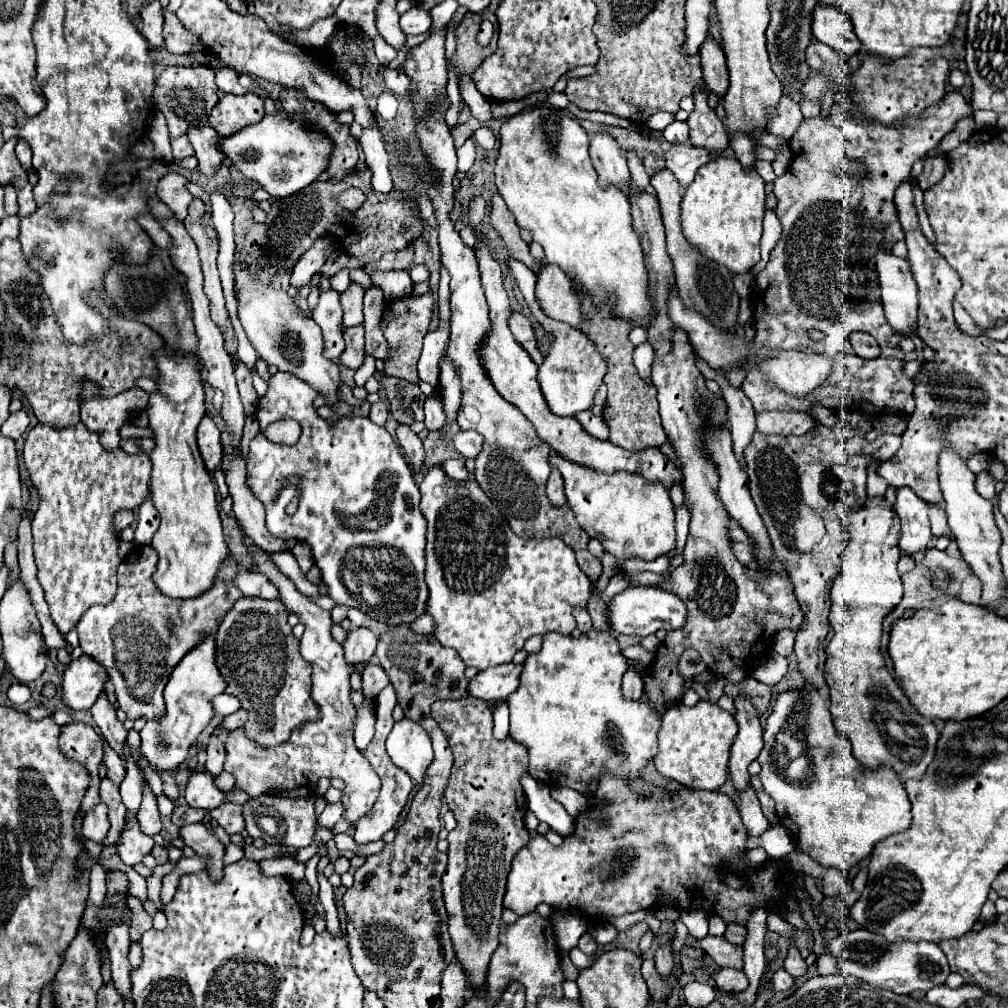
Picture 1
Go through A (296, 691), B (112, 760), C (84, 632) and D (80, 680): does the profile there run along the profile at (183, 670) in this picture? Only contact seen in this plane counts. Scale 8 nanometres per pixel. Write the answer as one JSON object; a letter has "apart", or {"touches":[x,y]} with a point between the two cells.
{"A":{"touches":[216,665]},"B":"apart","C":{"touches":[171,674]},"D":"apart"}

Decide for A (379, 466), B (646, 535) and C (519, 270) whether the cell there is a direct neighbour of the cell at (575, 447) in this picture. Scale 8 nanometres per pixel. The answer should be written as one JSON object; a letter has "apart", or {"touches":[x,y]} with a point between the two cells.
{"A":"apart","B":{"touches":[611,472]},"C":{"touches":[545,398]}}

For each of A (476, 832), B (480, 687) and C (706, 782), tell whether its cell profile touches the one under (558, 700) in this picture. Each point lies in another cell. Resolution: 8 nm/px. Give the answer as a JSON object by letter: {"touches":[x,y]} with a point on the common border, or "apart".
{"A":{"touches":[525,749]},"B":{"touches":[519,683]},"C":{"touches":[656,737]}}

